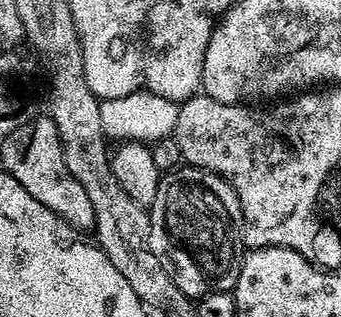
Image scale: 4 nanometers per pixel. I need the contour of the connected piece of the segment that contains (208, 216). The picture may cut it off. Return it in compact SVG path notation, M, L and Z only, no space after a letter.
M184 165L182 169L175 170L172 174L164 173L160 177L157 196L149 208L149 248L153 256L161 260L161 268L169 272L169 280L173 280L173 284L177 284L179 291L187 298L198 300L213 292L234 291L241 265L238 196L218 174L210 174L198 166Z

